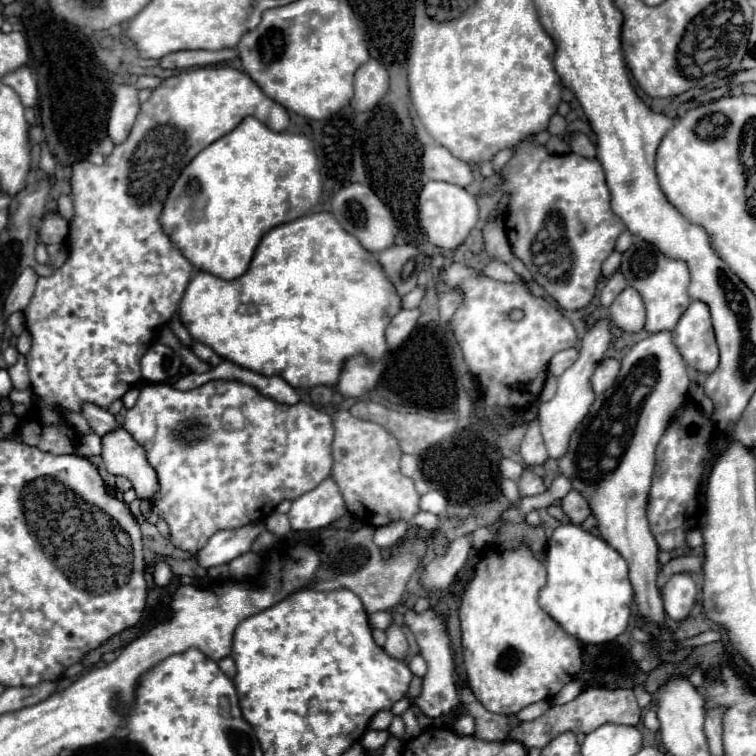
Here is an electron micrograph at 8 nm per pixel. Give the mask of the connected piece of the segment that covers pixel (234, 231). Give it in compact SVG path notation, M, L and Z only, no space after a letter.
M246 117L230 133L202 149L180 173L164 203L160 225L196 269L228 281L238 279L246 273L254 247L266 231L306 215L318 203L322 193L322 177L318 169L314 143L306 135L290 131L276 133L258 119Z

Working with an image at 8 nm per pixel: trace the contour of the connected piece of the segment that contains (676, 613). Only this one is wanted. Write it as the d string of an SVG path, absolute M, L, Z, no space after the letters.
M688 573L672 575L662 589L662 599L664 599L666 615L674 621L684 621L690 615L692 605L696 601L694 579Z

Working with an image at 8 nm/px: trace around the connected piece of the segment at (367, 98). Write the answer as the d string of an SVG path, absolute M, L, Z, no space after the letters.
M370 59L354 73L354 97L350 105L354 111L368 111L378 105L386 91L388 71L376 59Z

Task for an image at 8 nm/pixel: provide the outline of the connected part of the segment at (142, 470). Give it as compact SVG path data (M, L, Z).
M122 427L102 437L102 459L112 475L130 479L138 499L152 501L158 493L158 477L146 459L144 447L138 445Z

